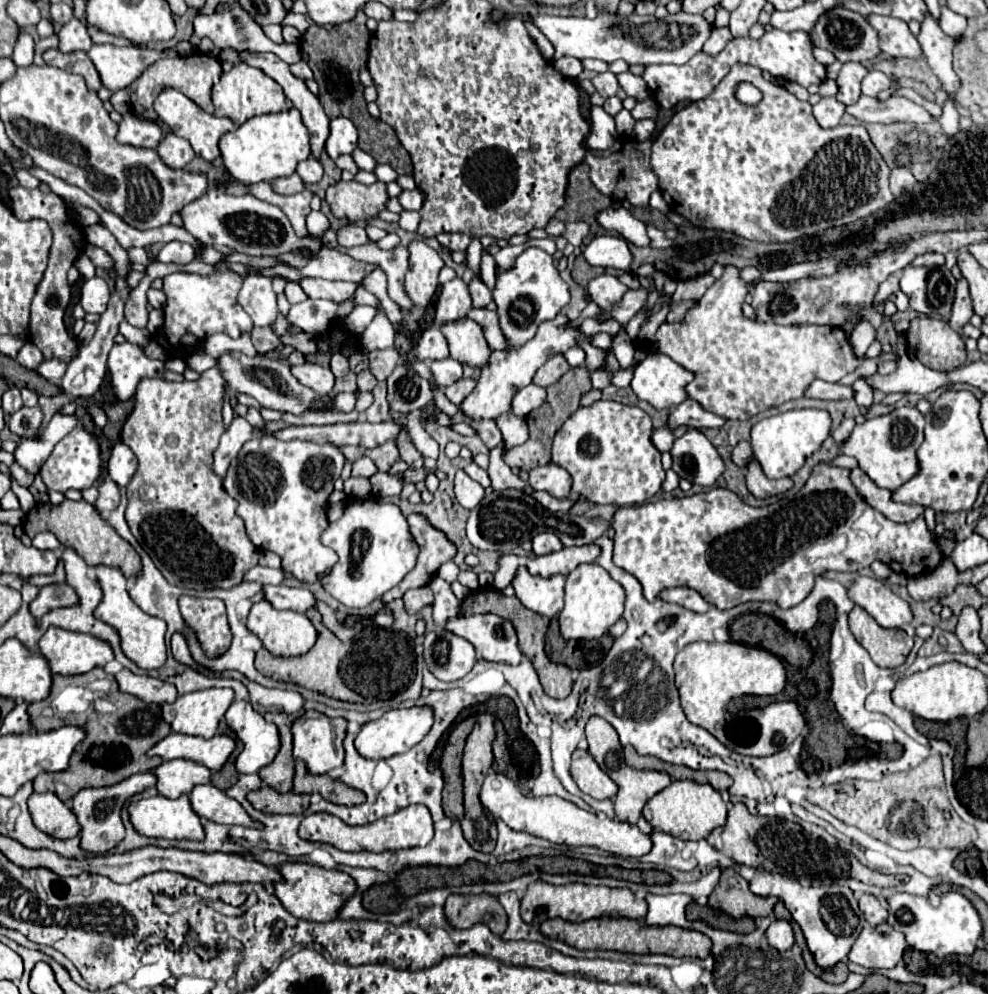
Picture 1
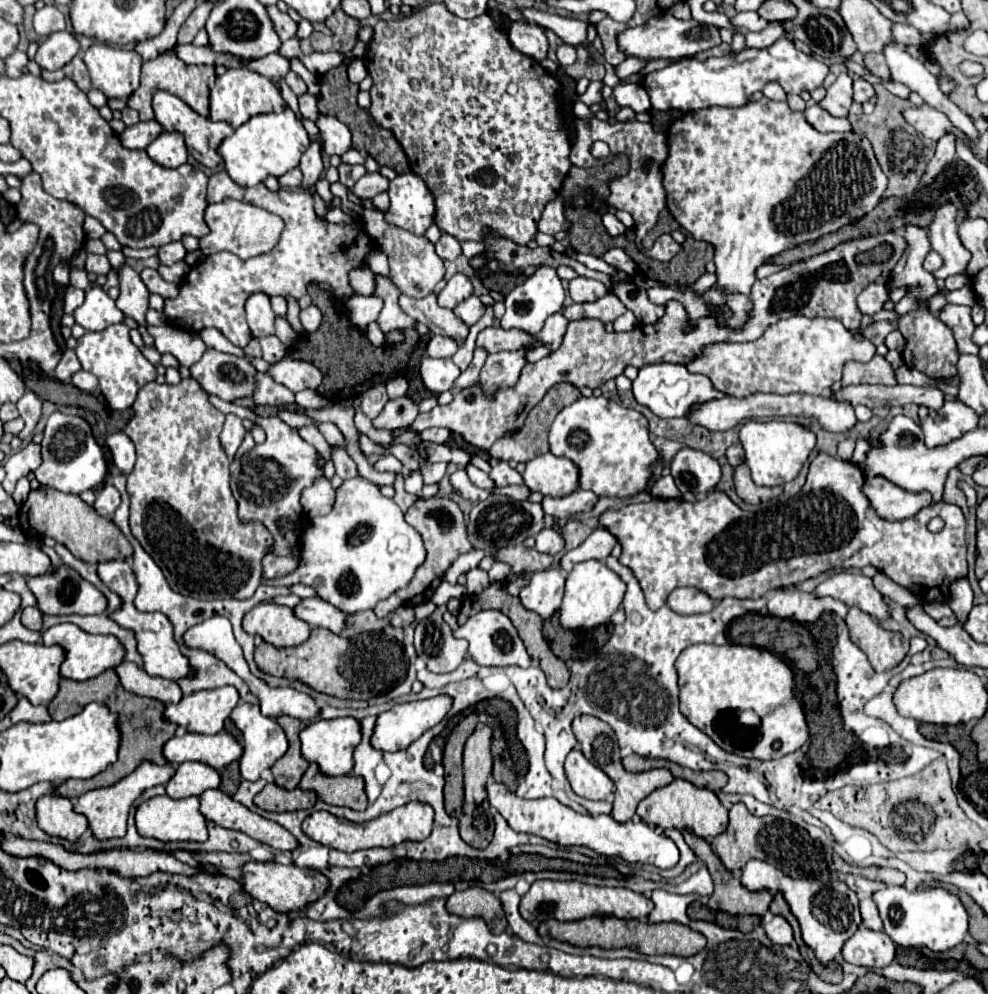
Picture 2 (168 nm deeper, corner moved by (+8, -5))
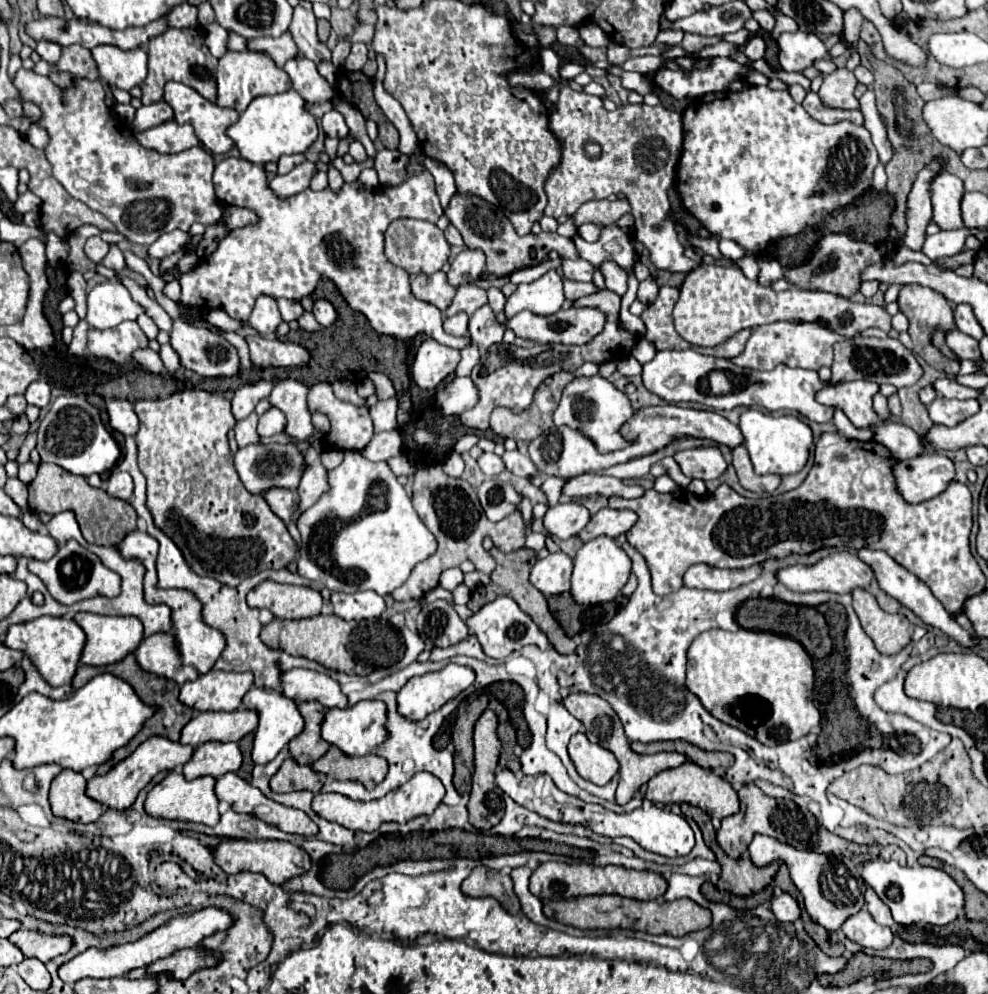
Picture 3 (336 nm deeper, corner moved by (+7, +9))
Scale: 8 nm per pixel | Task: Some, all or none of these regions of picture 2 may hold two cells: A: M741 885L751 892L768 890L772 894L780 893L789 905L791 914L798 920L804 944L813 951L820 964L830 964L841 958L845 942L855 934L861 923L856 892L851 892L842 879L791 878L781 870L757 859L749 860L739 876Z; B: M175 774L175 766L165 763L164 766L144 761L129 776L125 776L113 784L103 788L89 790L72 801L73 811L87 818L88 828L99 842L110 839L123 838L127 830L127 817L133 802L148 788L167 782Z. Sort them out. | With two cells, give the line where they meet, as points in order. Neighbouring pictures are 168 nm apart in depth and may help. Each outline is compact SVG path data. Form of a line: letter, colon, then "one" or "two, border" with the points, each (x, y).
A: one
B: one

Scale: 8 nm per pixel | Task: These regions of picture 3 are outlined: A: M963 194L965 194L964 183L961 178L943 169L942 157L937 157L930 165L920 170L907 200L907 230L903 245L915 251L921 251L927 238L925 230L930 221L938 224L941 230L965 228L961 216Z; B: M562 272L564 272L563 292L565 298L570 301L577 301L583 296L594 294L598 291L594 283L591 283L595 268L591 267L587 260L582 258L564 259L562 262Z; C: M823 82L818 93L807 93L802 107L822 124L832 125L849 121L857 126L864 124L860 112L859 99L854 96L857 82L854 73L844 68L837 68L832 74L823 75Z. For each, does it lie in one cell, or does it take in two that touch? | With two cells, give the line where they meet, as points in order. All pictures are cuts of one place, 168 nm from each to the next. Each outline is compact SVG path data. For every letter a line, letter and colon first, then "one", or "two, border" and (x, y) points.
A: two, border (942, 169), (930, 179), (929, 183), (932, 220)
B: two, border (564, 277), (577, 280), (590, 282)
C: two, border (818, 93), (819, 99), (829, 107), (847, 110), (859, 109)

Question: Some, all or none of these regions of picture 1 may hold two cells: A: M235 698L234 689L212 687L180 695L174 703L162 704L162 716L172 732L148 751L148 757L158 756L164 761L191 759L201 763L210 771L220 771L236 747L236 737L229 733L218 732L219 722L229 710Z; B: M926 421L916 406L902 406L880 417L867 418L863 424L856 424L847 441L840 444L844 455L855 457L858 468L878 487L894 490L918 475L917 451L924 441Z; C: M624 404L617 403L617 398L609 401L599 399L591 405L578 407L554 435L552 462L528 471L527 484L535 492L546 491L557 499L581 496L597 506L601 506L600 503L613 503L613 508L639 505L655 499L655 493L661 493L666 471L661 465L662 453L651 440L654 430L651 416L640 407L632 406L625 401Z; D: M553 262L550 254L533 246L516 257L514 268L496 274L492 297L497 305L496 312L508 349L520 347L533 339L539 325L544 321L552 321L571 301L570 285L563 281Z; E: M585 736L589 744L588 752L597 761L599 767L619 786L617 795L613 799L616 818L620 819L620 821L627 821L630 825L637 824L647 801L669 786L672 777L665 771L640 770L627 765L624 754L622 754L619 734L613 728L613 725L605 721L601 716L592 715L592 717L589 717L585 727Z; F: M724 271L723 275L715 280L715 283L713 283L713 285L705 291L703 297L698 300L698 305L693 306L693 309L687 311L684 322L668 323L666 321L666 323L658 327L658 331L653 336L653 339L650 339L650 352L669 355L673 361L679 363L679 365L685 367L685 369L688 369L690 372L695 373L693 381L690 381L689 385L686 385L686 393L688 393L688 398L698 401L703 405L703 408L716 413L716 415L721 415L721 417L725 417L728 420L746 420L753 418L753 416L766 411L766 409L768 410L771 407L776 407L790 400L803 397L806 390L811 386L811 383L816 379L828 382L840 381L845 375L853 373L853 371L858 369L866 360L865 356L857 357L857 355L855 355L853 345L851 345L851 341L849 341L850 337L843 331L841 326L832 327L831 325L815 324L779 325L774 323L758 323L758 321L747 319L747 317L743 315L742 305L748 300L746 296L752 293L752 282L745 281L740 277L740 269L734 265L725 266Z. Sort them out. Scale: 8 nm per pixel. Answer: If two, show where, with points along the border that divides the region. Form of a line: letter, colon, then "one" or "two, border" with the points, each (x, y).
A: two, border (172, 732), (183, 732), (205, 738), (220, 732)
B: one
C: two, border (552, 462), (561, 466), (569, 474), (572, 481), (572, 496)
D: one
E: one
F: one

